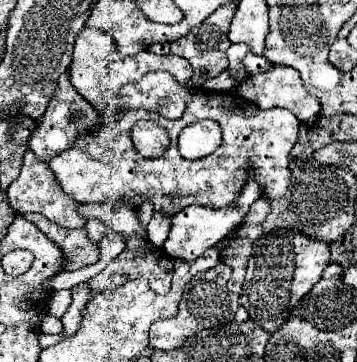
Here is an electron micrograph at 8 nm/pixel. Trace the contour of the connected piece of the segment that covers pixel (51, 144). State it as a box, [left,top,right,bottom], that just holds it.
[28,73,102,161]

